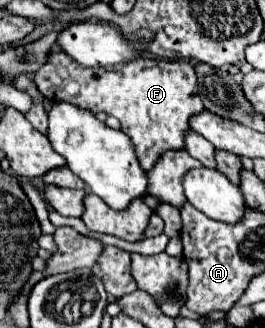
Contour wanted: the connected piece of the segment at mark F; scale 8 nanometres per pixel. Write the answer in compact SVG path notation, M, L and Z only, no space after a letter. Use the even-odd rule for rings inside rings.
M50 53L48 63L36 73L38 91L58 103L68 101L92 113L106 113L122 123L122 131L134 141L141 167L148 171L166 151L184 149L190 117L204 111L196 71L188 61L142 59L108 67L82 67L66 53Z

